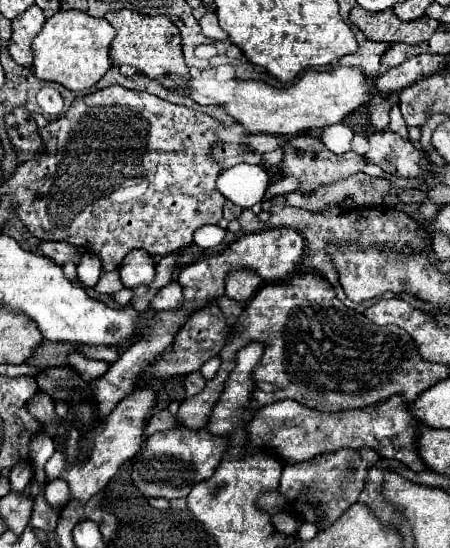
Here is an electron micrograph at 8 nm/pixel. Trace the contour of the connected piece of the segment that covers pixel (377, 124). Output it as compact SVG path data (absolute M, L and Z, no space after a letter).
M398 91L394 95L390 95L388 99L384 99L382 103L374 103L368 111L368 125L374 129L374 131L384 131L388 127L388 111L392 105L398 103Z

